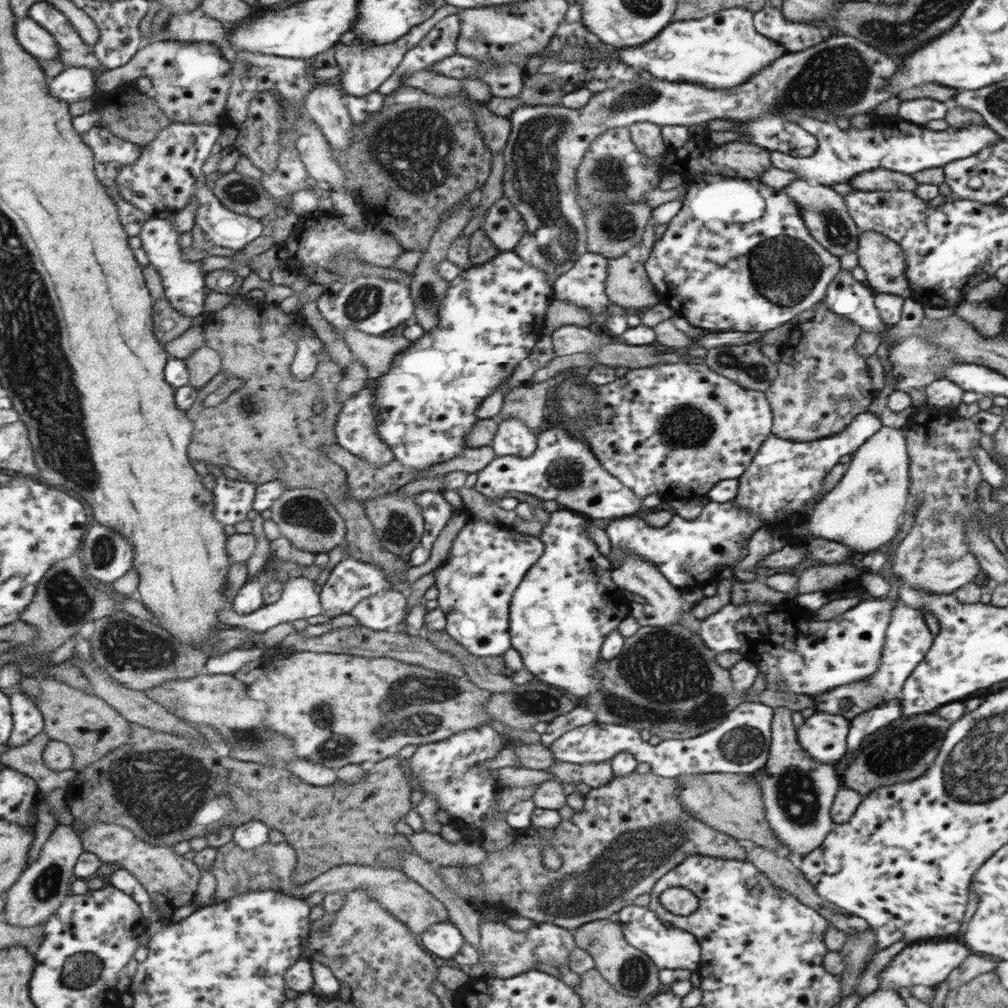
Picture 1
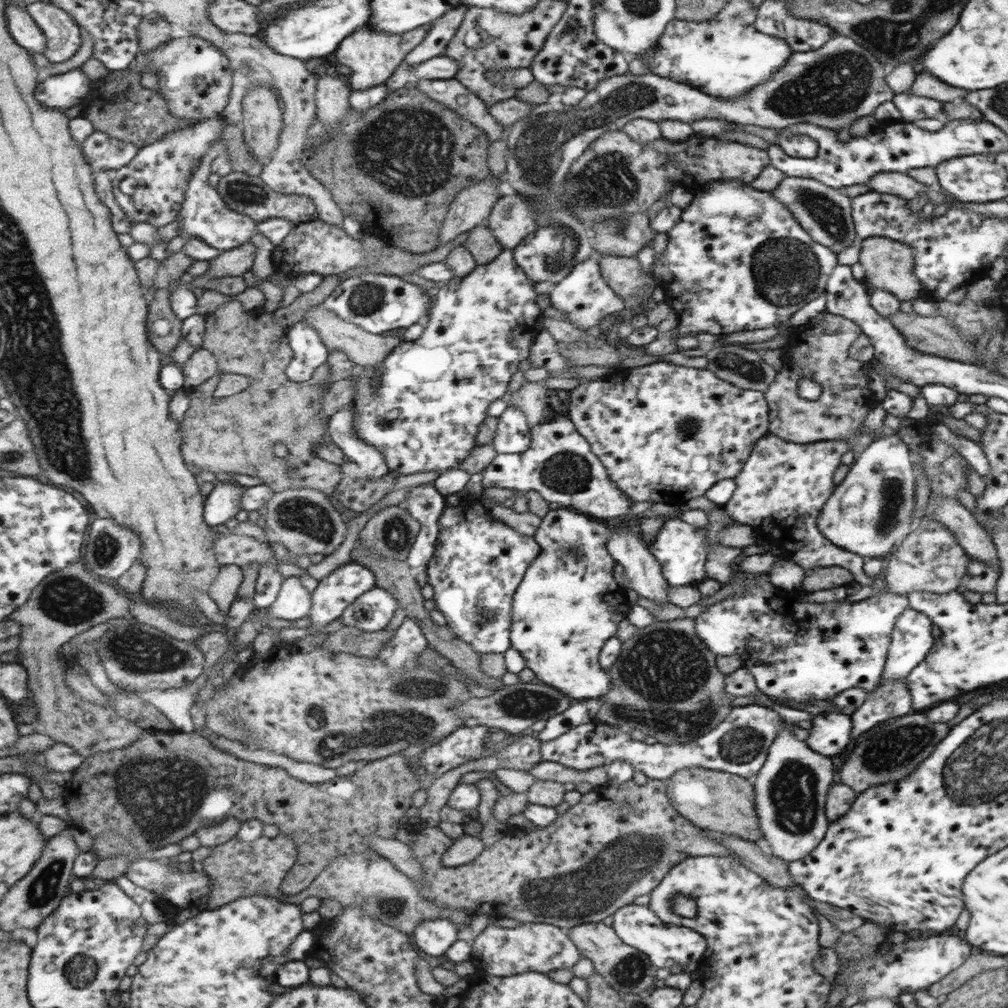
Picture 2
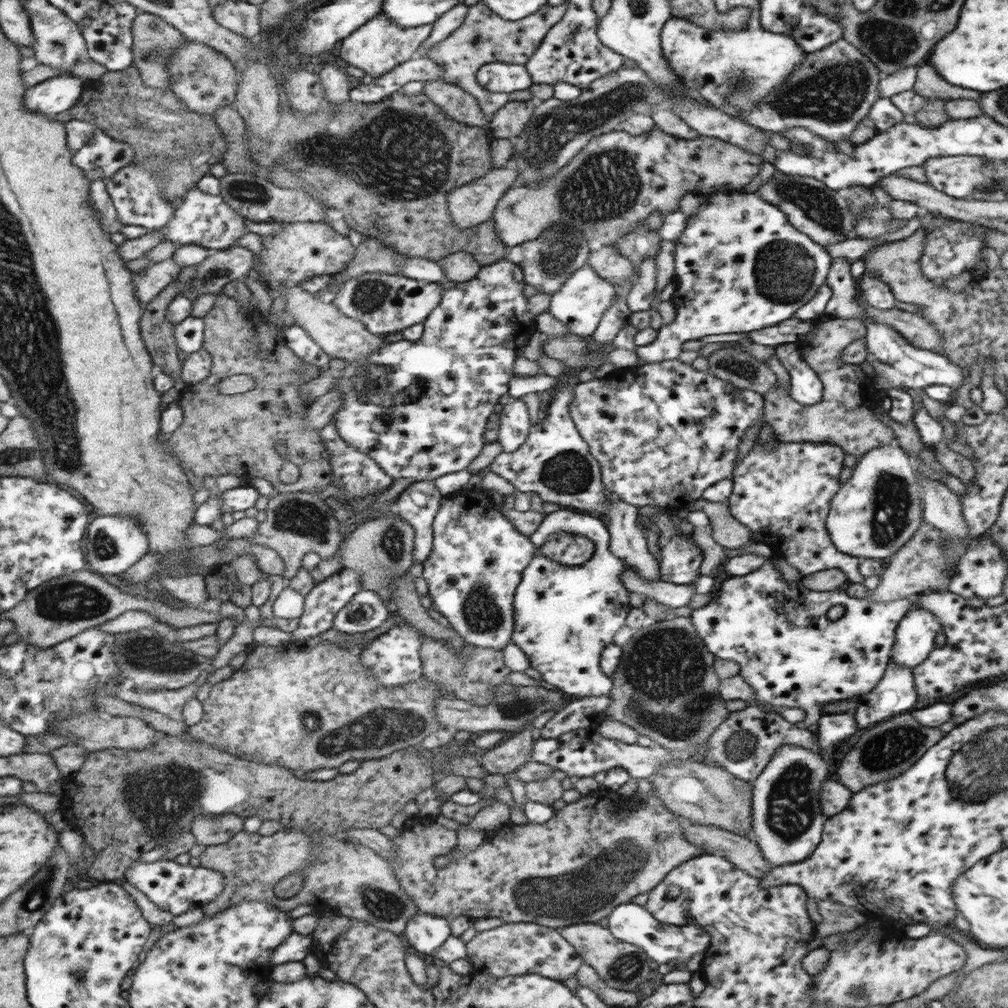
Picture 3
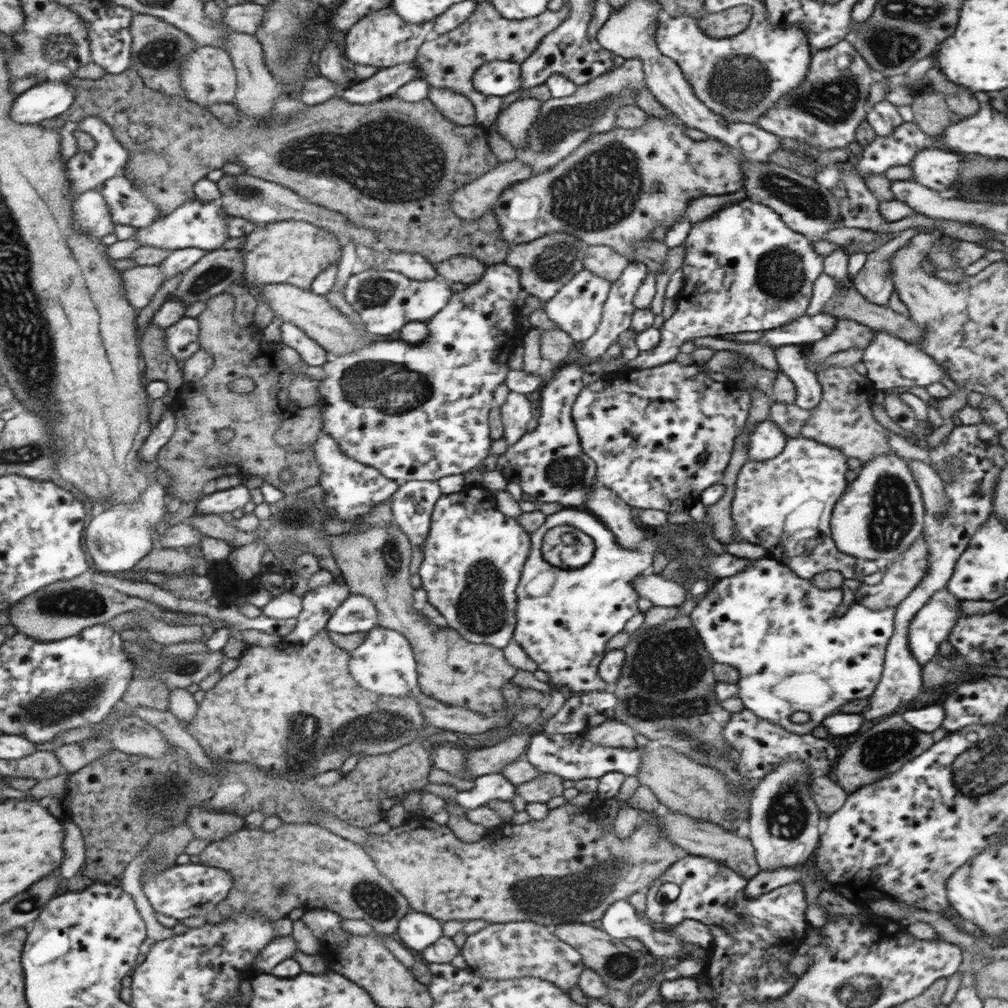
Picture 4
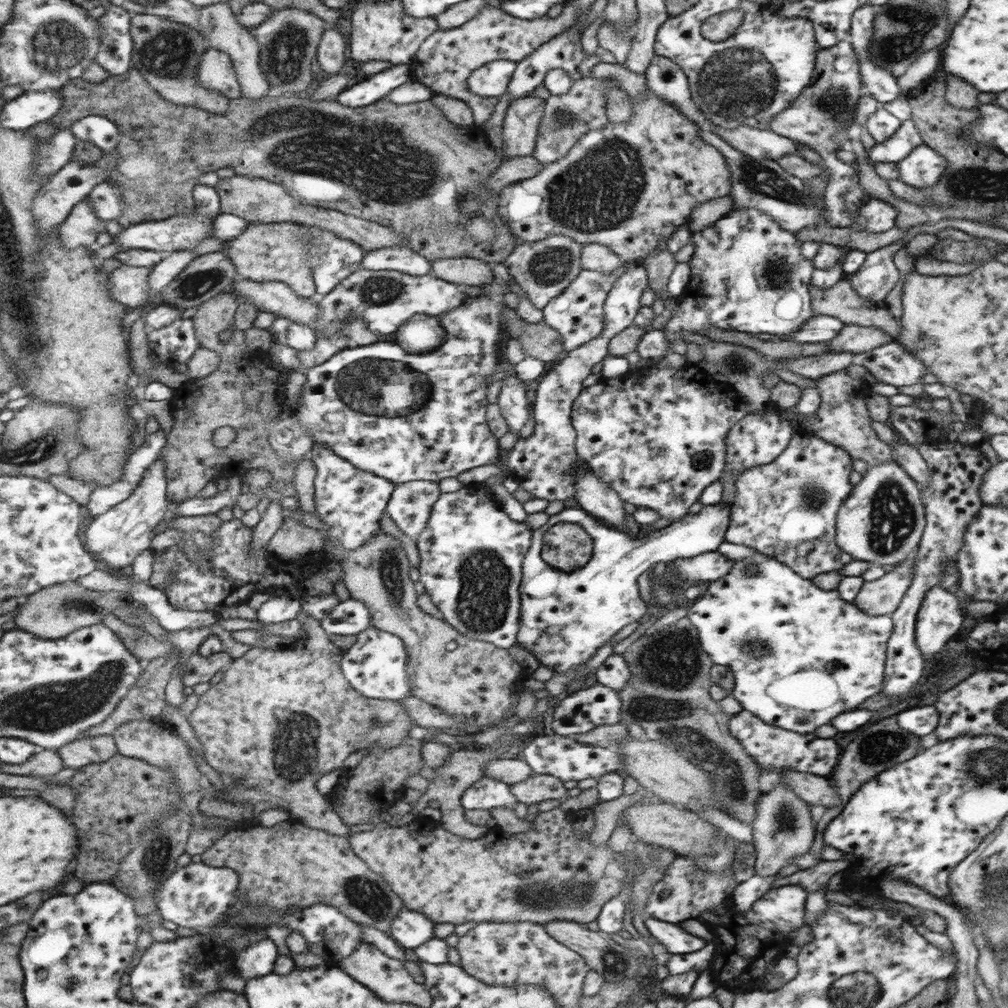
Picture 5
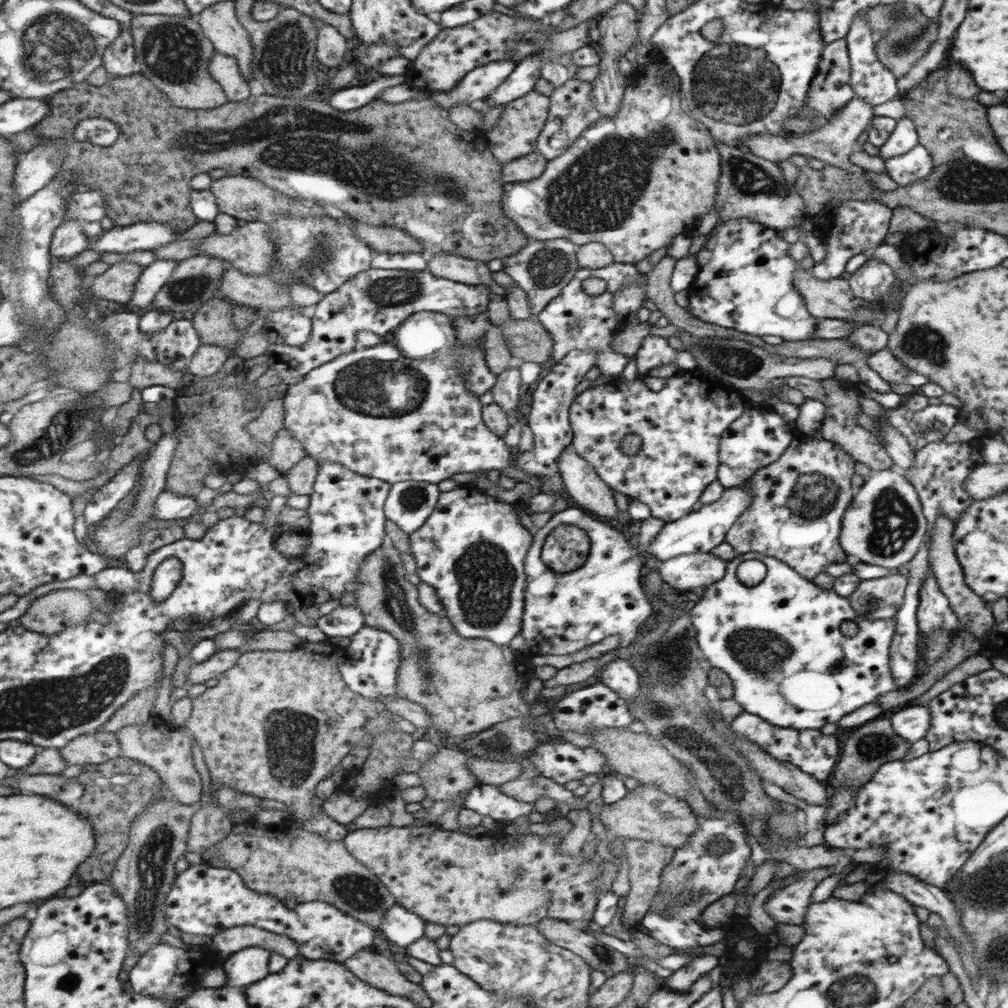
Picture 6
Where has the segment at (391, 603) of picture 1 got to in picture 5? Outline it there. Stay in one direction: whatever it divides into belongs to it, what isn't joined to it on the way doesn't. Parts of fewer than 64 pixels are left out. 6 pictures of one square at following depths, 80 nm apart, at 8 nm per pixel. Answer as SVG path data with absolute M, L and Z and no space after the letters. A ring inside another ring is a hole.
M350 597L341 601L339 606L333 609L332 614L322 620L321 626L329 634L358 635L371 627L369 619L370 616L364 604L360 600Z

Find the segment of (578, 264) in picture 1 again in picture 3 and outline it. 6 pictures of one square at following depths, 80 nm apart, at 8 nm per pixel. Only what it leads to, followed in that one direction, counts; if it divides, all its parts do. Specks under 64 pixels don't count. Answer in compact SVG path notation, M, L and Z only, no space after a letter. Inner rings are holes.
M580 265L567 277L563 285L551 294L546 310L553 318L562 322L571 335L587 337L599 326L600 319L607 308L617 300L616 288L609 281L597 276L590 266Z

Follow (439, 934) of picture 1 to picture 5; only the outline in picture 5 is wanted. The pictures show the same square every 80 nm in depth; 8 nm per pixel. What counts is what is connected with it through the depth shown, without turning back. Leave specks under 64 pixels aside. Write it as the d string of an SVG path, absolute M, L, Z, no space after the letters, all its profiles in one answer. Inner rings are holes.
M403 909L389 925L387 935L401 948L412 949L433 937L433 925L423 914Z

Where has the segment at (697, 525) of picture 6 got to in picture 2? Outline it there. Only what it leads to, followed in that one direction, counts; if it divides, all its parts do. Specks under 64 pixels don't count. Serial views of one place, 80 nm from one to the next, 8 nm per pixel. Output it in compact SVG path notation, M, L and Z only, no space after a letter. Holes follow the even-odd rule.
M548 510L543 518L540 518L539 526L532 536L537 540L540 545L541 556L537 555L537 560L533 560L533 568L529 568L529 572L525 573L525 580L520 580L521 588L517 589L517 600L512 600L513 603L513 649L519 652L521 658L525 662L525 667L528 668L537 678L541 684L556 688L563 695L570 697L574 700L583 699L597 699L602 698L609 688L609 676L600 668L599 655L600 649L604 644L612 639L617 631L617 623L621 622L627 614L629 608L625 608L625 594L619 592L619 586L612 573L613 570L613 557L605 552L603 544L607 540L607 528L597 524L595 518L587 518L581 514L575 514L575 511L561 510Z

